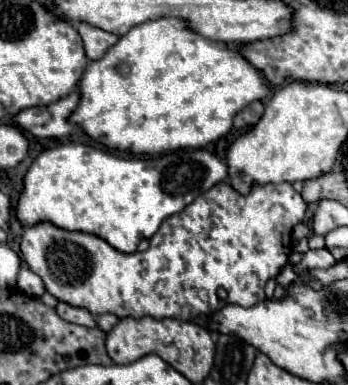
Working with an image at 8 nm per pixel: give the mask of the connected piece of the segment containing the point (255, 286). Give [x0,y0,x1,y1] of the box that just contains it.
[21,181,305,321]

